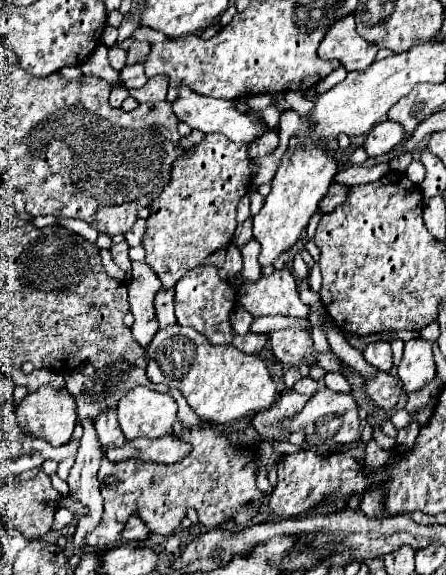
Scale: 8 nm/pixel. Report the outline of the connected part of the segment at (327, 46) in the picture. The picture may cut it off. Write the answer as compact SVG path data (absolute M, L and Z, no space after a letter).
M346 16L346 20L338 20L330 32L326 32L326 40L322 40L318 48L318 56L326 60L340 60L346 70L364 72L376 60L378 48L372 42L362 40L356 34L354 20Z

